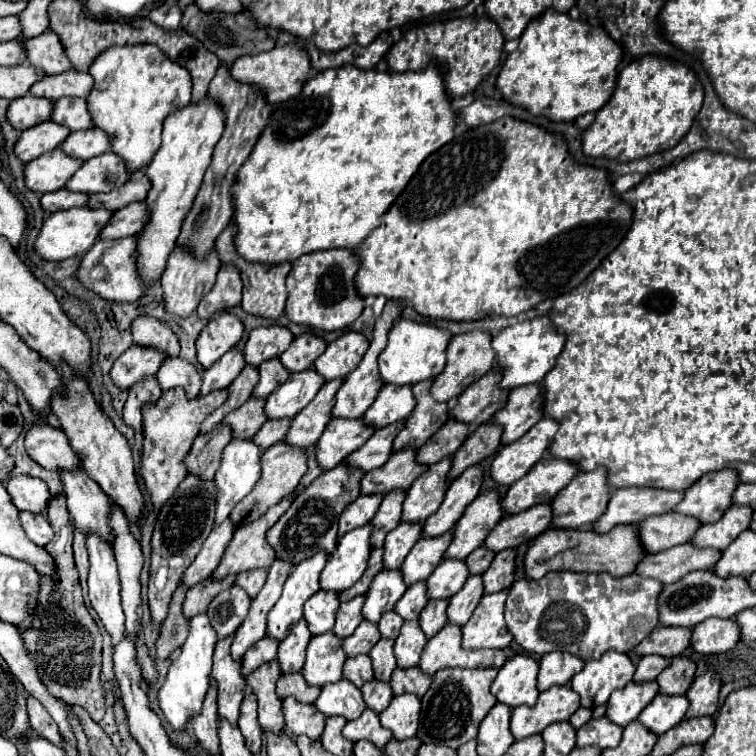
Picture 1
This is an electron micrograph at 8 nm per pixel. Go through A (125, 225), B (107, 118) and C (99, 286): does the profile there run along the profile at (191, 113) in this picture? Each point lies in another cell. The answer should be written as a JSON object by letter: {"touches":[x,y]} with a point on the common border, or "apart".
{"A":{"touches":[148,217]},"B":{"touches":[161,133]},"C":{"touches":[137,264]}}

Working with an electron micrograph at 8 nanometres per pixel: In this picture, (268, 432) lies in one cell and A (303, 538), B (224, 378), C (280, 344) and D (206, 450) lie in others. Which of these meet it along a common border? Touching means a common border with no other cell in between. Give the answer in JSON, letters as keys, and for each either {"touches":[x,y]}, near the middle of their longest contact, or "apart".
{"A":"apart","B":"apart","C":"apart","D":"apart"}

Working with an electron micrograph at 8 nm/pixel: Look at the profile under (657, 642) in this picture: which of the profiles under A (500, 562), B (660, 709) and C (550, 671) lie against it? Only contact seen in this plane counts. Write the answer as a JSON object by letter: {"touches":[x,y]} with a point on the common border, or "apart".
{"A":"apart","B":"apart","C":"apart"}

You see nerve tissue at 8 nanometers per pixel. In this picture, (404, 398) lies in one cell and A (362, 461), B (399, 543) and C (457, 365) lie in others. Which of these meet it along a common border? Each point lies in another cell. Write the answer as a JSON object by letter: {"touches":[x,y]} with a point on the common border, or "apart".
{"A":{"touches":[390,423]},"B":"apart","C":"apart"}

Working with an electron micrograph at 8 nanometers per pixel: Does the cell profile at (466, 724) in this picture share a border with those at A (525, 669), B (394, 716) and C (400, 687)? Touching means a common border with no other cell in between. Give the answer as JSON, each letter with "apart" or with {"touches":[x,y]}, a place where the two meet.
{"A":{"touches":[490,687]},"B":{"touches":[419,716]},"C":{"touches":[427,688]}}

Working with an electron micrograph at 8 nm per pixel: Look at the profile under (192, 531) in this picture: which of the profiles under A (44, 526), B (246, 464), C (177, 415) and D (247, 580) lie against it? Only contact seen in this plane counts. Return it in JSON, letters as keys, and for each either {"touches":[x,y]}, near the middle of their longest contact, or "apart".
{"A":"apart","B":{"touches":[215,500]},"C":{"touches":[174,491]},"D":"apart"}

